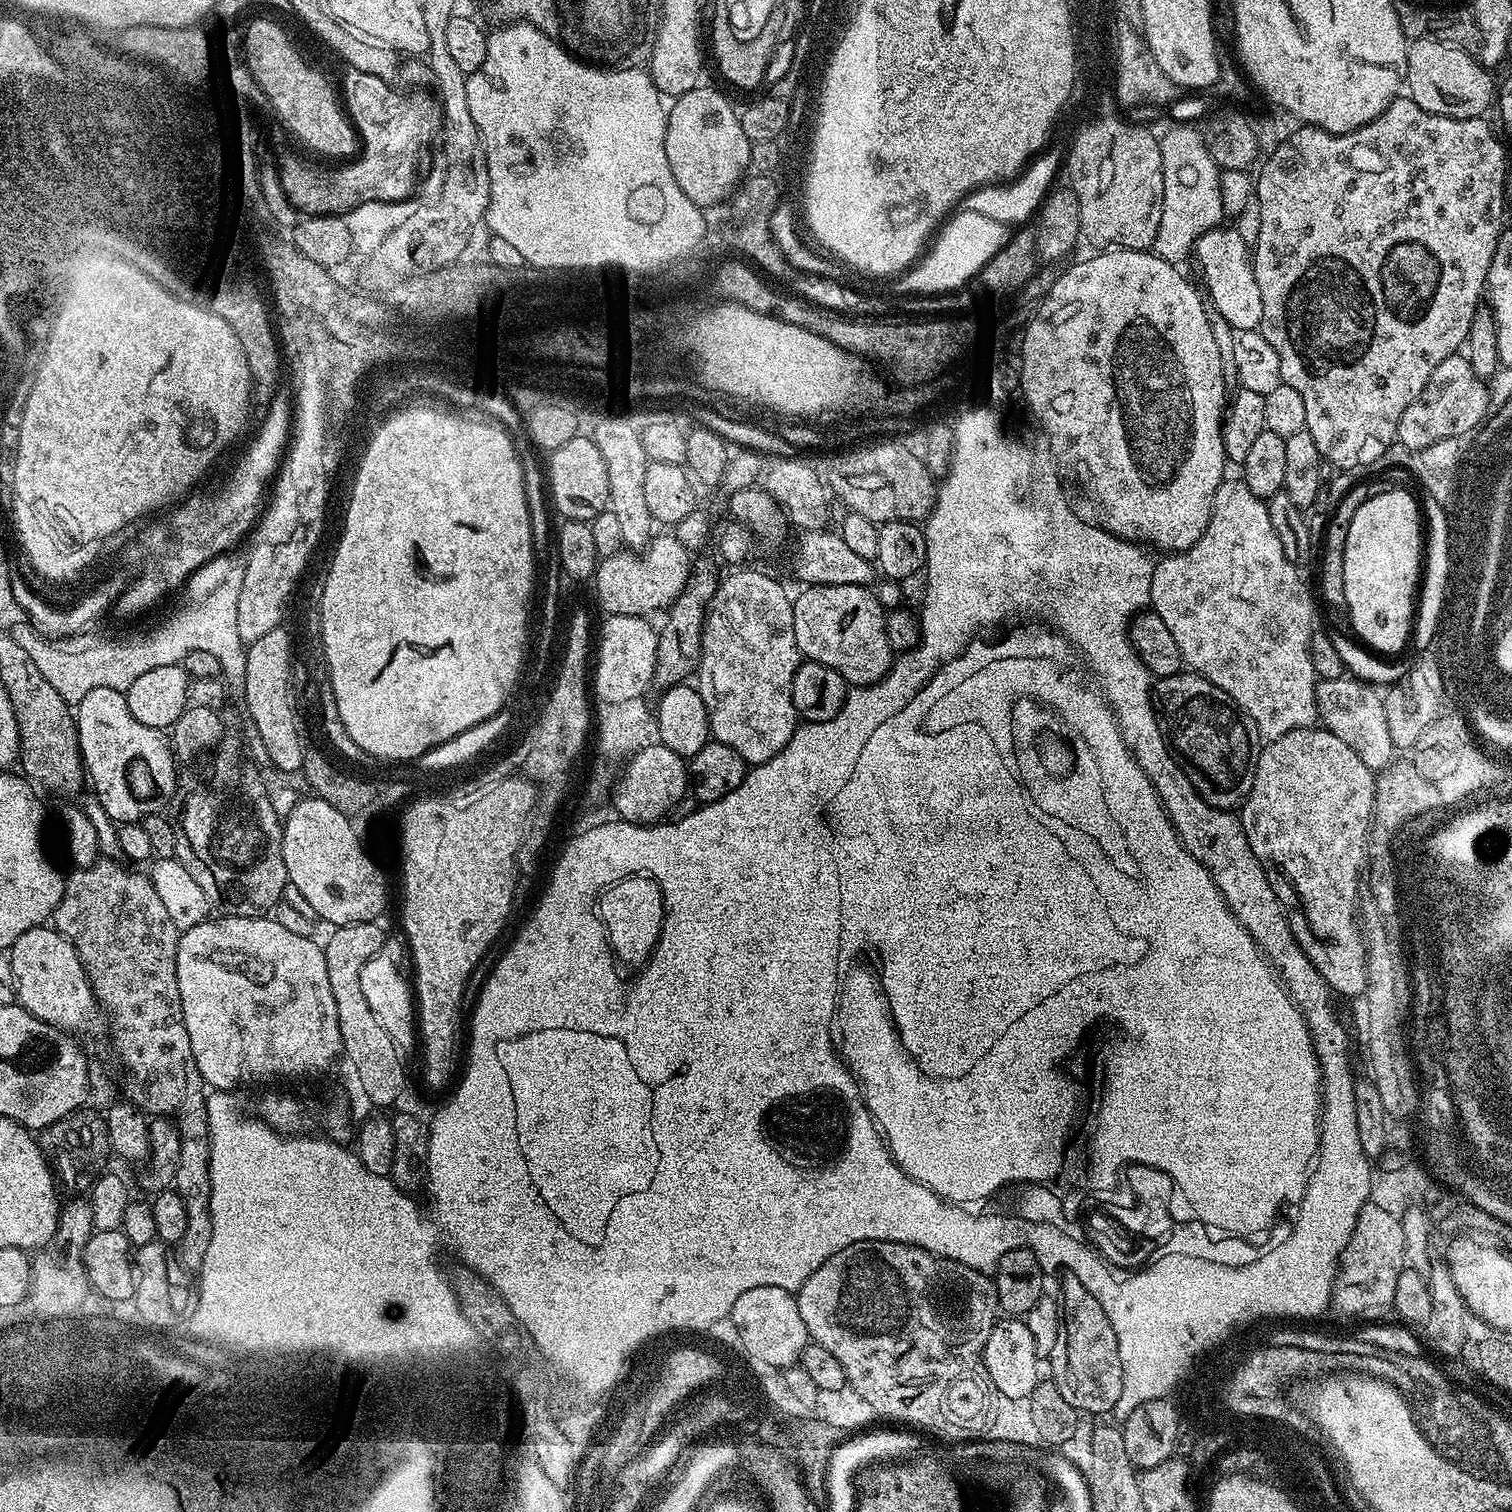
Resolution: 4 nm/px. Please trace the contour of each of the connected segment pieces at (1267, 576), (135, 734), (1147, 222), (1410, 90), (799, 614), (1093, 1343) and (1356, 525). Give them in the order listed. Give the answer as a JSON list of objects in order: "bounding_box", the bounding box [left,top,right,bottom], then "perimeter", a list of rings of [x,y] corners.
[{"bounding_box":[1150,479,1317,742],"perimeter":[[[1225,479],[1224,483],[1218,486],[1212,503],[1212,517],[1198,542],[1190,546],[1185,552],[1174,552],[1165,555],[1155,561],[1152,569],[1152,581],[1150,582],[1150,605],[1151,611],[1157,612],[1166,622],[1174,642],[1178,642],[1178,650],[1182,654],[1184,664],[1196,675],[1206,678],[1218,690],[1230,694],[1230,698],[1243,712],[1246,712],[1250,719],[1256,724],[1261,737],[1271,742],[1282,738],[1282,734],[1290,734],[1299,728],[1310,728],[1317,723],[1316,714],[1316,682],[1317,675],[1314,670],[1314,662],[1310,662],[1310,638],[1314,631],[1312,625],[1312,596],[1300,577],[1297,565],[1290,558],[1286,558],[1286,550],[1282,550],[1282,542],[1278,542],[1278,534],[1274,534],[1274,522],[1270,522],[1268,505],[1261,497],[1255,496],[1252,491],[1244,485],[1243,479]]]},{"bounding_box":[74,686,174,823],"perimeter":[[[106,686],[90,690],[90,694],[86,694],[86,698],[75,705],[74,719],[76,737],[80,740],[80,759],[84,762],[91,791],[96,792],[98,801],[102,802],[110,819],[119,816],[124,823],[135,823],[144,812],[151,812],[156,805],[164,803],[164,797],[172,788],[172,763],[169,757],[174,753],[169,733],[165,729],[142,726],[142,722],[130,714],[127,695]]]},{"bounding_box":[1071,118,1164,250],"perimeter":[[[1110,118],[1105,123],[1096,124],[1093,128],[1088,128],[1087,132],[1084,132],[1082,136],[1079,138],[1079,143],[1076,143],[1076,148],[1074,153],[1072,154],[1072,180],[1075,181],[1074,185],[1071,186],[1072,193],[1078,198],[1078,210],[1080,211],[1080,234],[1081,237],[1085,241],[1089,240],[1090,243],[1093,244],[1093,249],[1096,250],[1148,250],[1155,245],[1156,235],[1158,234],[1158,230],[1160,229],[1160,223],[1162,222],[1162,198],[1164,197],[1164,171],[1162,170],[1162,150],[1160,149],[1160,142],[1157,136],[1157,133],[1151,132],[1152,128],[1145,126],[1143,124],[1134,124],[1129,122],[1127,119],[1121,118],[1121,120],[1116,120],[1116,118]]]},{"bounding_box":[1406,40,1494,120],"perimeter":[[[1413,40],[1408,47],[1408,74],[1406,77],[1406,92],[1422,110],[1439,116],[1474,120],[1485,115],[1484,111],[1494,102],[1493,73],[1484,65],[1478,63],[1469,52],[1463,52],[1455,44],[1444,44],[1440,40]]]},{"bounding_box":[792,585,894,686],"perimeter":[[[811,585],[803,589],[805,592],[795,593],[792,609],[794,610],[794,642],[798,642],[798,650],[804,660],[813,660],[822,666],[830,666],[830,670],[838,670],[844,681],[850,686],[876,684],[892,669],[894,653],[886,634],[886,609],[878,602],[872,590],[862,585]]]},{"bounding_box":[1055,1276,1122,1412],"perimeter":[[[1076,1276],[1064,1279],[1065,1329],[1062,1338],[1066,1342],[1060,1351],[1068,1368],[1072,1368],[1072,1376],[1063,1380],[1055,1377],[1055,1383],[1062,1392],[1062,1397],[1077,1410],[1097,1408],[1104,1412],[1113,1407],[1114,1401],[1122,1395],[1122,1358],[1116,1356],[1116,1340],[1112,1340],[1112,1328],[1108,1328],[1108,1320],[1104,1320],[1106,1312],[1100,1312],[1098,1300],[1090,1292],[1083,1292]]]},{"bounding_box":[1344,488,1422,654],"perimeter":[[[1392,488],[1389,492],[1377,491],[1374,498],[1362,502],[1346,534],[1344,577],[1346,578],[1344,608],[1352,619],[1351,631],[1376,654],[1400,652],[1404,647],[1407,649],[1413,635],[1414,609],[1418,604],[1418,585],[1422,580],[1422,508],[1417,497],[1415,500],[1410,493],[1403,492],[1400,488]]]}]

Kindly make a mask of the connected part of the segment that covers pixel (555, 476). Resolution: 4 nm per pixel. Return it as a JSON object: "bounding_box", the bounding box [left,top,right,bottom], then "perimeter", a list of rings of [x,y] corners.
{"bounding_box":[548,434,610,522],"perimeter":[[[578,434],[570,438],[566,446],[558,446],[558,450],[550,454],[549,460],[552,461],[548,464],[548,488],[564,520],[591,522],[608,508],[610,478],[606,476],[606,462],[591,435]]]}

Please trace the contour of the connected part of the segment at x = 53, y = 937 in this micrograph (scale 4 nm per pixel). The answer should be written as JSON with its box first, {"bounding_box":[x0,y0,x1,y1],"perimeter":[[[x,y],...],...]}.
{"bounding_box":[10,926,102,1034],"perimeter":[[[41,926],[26,930],[26,934],[12,943],[10,955],[16,999],[20,1007],[34,1014],[34,1018],[42,1018],[42,1022],[53,1024],[69,1034],[92,1032],[99,1026],[100,1020],[102,1024],[102,1009],[92,993],[76,947],[55,927]]]}

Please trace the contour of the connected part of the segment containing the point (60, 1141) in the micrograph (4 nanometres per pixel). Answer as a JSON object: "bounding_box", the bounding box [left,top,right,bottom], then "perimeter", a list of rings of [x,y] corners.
{"bounding_box":[42,1106,109,1194],"perimeter":[[[85,1106],[66,1114],[66,1118],[54,1122],[42,1132],[42,1151],[50,1161],[55,1179],[63,1187],[65,1184],[66,1187],[73,1188],[76,1191],[73,1193],[76,1194],[87,1193],[96,1179],[103,1176],[109,1167],[108,1121],[101,1113],[99,1116],[98,1113],[91,1112],[90,1108]]]}

